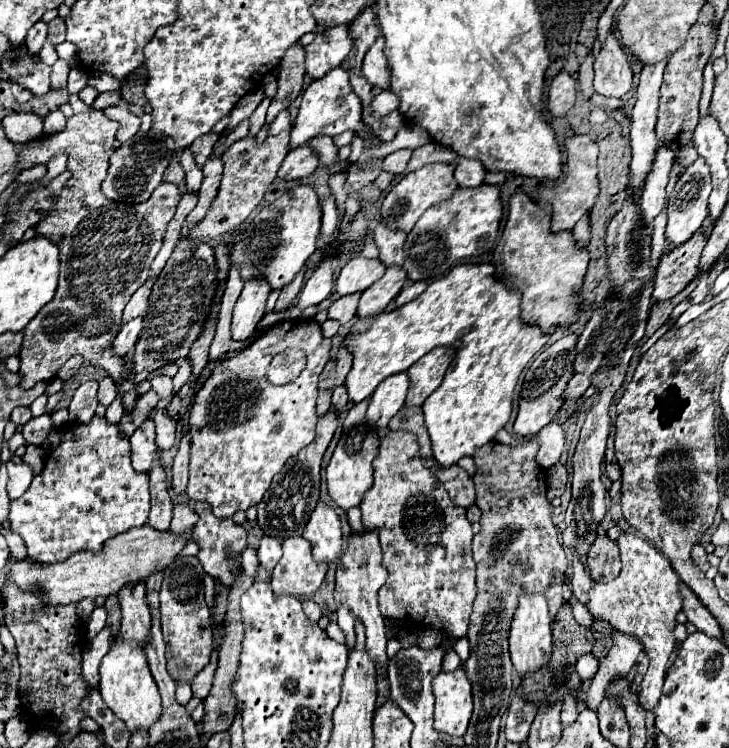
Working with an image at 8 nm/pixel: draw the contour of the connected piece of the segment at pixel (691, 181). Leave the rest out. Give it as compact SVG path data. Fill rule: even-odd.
M698 156L688 168L684 168L684 174L680 174L674 192L670 194L668 200L668 226L666 226L666 238L670 240L672 246L682 244L692 236L708 216L708 196L710 196L712 184L710 184L710 172L708 164L704 162L702 156Z

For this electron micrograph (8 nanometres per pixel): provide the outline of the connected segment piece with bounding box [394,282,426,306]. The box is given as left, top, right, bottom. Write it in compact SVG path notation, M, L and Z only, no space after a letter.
M412 282L412 284L408 284L408 286L404 286L402 288L402 292L396 296L396 306L404 306L404 304L408 304L408 302L412 302L414 298L418 298L420 294L422 294L422 290L426 288L426 284L424 282Z

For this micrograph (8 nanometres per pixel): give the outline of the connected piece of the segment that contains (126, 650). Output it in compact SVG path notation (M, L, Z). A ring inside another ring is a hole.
M120 640L110 648L108 656L104 656L100 664L100 694L106 706L114 712L116 718L126 724L130 732L148 730L160 718L160 694L156 682L152 680L148 660L138 644L128 644Z

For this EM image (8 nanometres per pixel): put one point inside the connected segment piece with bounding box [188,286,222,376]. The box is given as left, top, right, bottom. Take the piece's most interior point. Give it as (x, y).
(198, 355)

